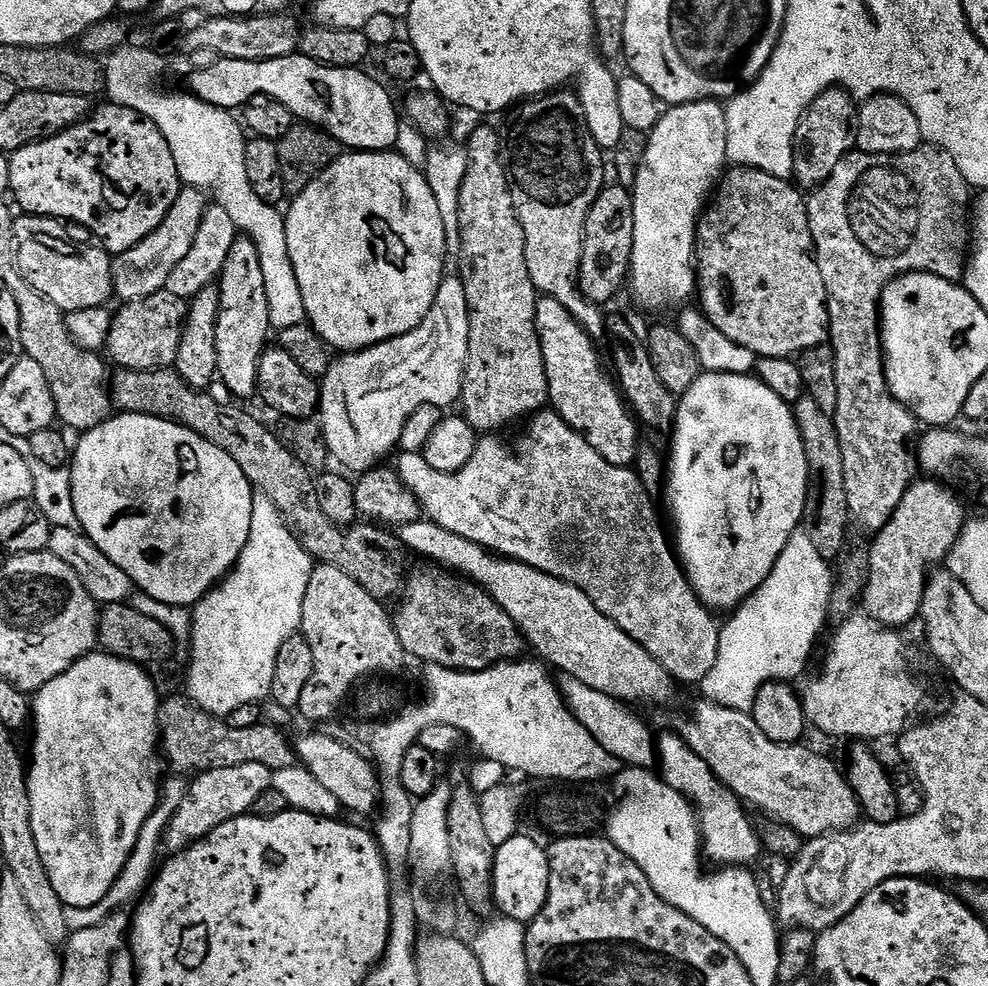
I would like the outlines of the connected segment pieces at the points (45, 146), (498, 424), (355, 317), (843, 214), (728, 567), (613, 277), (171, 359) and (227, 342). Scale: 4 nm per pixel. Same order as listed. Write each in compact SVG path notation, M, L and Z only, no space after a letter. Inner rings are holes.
M104 102L99 108L100 105L87 120L67 128L62 134L11 153L8 186L25 213L81 224L101 240L97 241L109 253L119 254L138 246L138 242L145 240L163 222L182 185L178 166L174 166L172 148L149 120L111 102Z
M476 128L468 136L468 145L466 145L468 153L468 165L466 166L466 178L462 180L462 190L460 191L460 209L458 210L458 226L460 227L460 251L458 259L460 259L460 269L458 275L460 281L464 284L466 290L466 302L468 303L468 314L472 317L470 322L470 342L468 343L468 365L464 368L464 389L460 392L459 403L464 404L462 415L467 420L477 434L496 434L507 424L512 424L515 420L521 422L527 421L536 415L549 403L548 398L548 379L546 378L546 362L542 358L542 346L538 338L538 330L536 329L536 302L538 293L534 282L530 278L530 270L526 270L526 238L522 230L522 222L516 213L514 206L514 198L512 191L508 185L508 175L504 169L504 158L502 155L502 136L495 132L492 128Z
M348 150L337 156L335 162L317 180L306 186L306 190L295 193L293 200L296 201L292 205L291 203L287 205L287 215L284 217L286 246L290 246L290 262L294 266L294 278L298 278L298 290L302 290L307 323L324 339L329 349L340 354L362 352L366 348L377 347L387 340L397 340L407 332L413 332L428 317L436 301L440 284L446 275L444 259L449 259L450 253L446 226L442 226L442 214L438 211L438 202L434 198L434 190L430 190L427 175L406 162L406 158L402 158L395 150L386 152Z
M921 146L912 152L901 156L871 156L859 150L853 150L834 166L834 174L826 183L821 184L807 197L808 221L810 222L810 234L812 235L812 247L816 254L818 270L822 270L822 282L828 291L831 303L828 305L828 319L830 321L830 347L836 354L836 381L838 382L838 410L834 417L838 438L842 442L842 458L844 459L844 473L846 474L846 498L848 499L848 515L853 521L856 520L861 529L868 534L877 534L890 522L894 510L898 510L898 504L906 494L906 490L912 483L918 472L918 460L915 455L908 453L908 447L913 447L917 439L918 421L911 410L902 406L894 398L892 391L888 389L888 380L884 376L884 354L880 338L880 300L884 296L884 286L889 280L896 280L908 272L925 272L934 274L938 278L946 278L953 282L964 279L964 270L970 255L970 186L966 178L962 178L962 170L954 166L954 158L946 154L940 148Z
M704 372L704 373L703 373L703 374L701 374L701 375L700 375L700 377L699 377L699 378L698 378L698 382L694 382L694 386L690 386L690 390L686 390L686 391L685 391L685 392L684 392L684 394L683 394L683 396L681 396L681 397L679 397L679 400L678 400L678 403L677 403L677 405L676 405L676 423L675 423L675 425L674 425L674 431L673 431L673 432L672 432L672 433L671 433L671 436L672 436L672 464L671 464L671 460L670 460L670 467L669 467L669 468L668 468L668 469L667 469L667 472L666 472L666 492L667 492L667 488L668 488L668 504L669 504L669 506L670 506L670 507L672 507L672 528L673 528L673 530L674 530L674 531L676 531L676 540L675 540L675 536L674 536L674 551L675 551L675 553L676 553L676 555L677 555L677 557L678 557L678 559L679 559L679 561L680 561L680 563L681 563L681 565L682 565L682 567L683 567L683 569L684 569L684 575L685 575L685 576L687 576L687 577L688 577L688 580L689 580L689 581L690 581L690 582L691 582L691 584L692 584L692 589L694 589L694 590L695 590L695 591L696 591L696 597L697 597L697 598L698 598L698 599L699 599L699 600L700 600L700 601L702 601L702 603L703 603L703 604L705 604L705 605L706 605L706 606L707 606L707 608L708 608L708 609L709 609L709 610L717 610L717 609L716 609L716 608L728 608L728 609L727 609L727 610L735 610L735 609L737 609L737 608L739 608L739 607L740 607L740 605L741 605L741 604L743 604L743 603L744 603L744 601L745 601L745 600L747 600L747 599L748 599L748 597L749 597L749 596L753 596L753 595L754 595L754 594L755 594L755 593L756 593L756 591L758 591L758 589L760 589L760 588L761 588L761 587L762 587L762 586L763 586L763 585L764 585L764 583L765 583L765 582L766 582L766 578L770 578L770 570L774 570L774 562L778 562L778 554L782 554L782 550L783 550L783 549L784 549L784 547L785 547L785 546L786 546L786 542L790 542L790 534L794 534L794 533L795 533L795 532L797 532L797 530L798 530L798 529L799 529L799 528L800 528L800 527L801 527L801 524L802 524L802 521L803 521L803 519L804 519L804 507L805 507L805 506L806 506L806 502L807 502L807 501L808 501L808 486L809 486L809 483L810 483L810 469L809 469L809 466L808 466L808 459L807 459L807 458L806 458L806 450L805 450L805 449L804 449L804 447L803 447L803 446L802 446L802 434L801 434L801 433L800 433L800 427L799 427L799 426L798 426L798 425L797 425L797 424L796 424L796 414L795 414L795 411L794 411L794 408L793 408L793 405L790 405L790 404L787 404L787 403L786 403L786 402L782 402L782 398L778 398L778 394L774 394L774 390L770 390L770 386L766 386L766 385L765 385L765 384L763 384L763 382L762 382L762 381L760 381L760 380L759 380L759 378L757 378L757 377L756 377L756 376L755 376L755 375L752 375L752 374L749 374L749 375L747 375L747 376L739 376L739 375L738 375L738 374L722 374L722 373L721 373L721 372Z
M606 186L598 194L590 214L586 218L584 227L584 249L580 263L580 293L591 304L607 305L607 300L612 300L620 292L620 287L625 287L630 276L632 266L632 251L634 250L634 202L631 191L624 186Z
M159 292L142 302L130 302L113 315L106 356L117 369L125 372L159 372L175 365L185 330L189 301L178 294Z
M237 235L230 254L218 277L220 291L220 318L217 322L217 350L219 383L228 387L232 396L248 400L257 395L258 366L260 355L269 343L270 306L266 302L266 282L262 278L262 265L258 263L258 254L254 242L249 236Z

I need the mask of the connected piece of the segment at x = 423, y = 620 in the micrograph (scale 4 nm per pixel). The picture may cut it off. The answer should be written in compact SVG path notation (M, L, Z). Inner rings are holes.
M424 566L428 568L420 568L411 573L407 577L404 591L399 597L398 603L400 603L400 609L394 612L394 623L396 626L396 633L398 638L402 642L405 653L409 657L412 656L416 660L424 660L425 665L437 664L438 666L446 666L447 668L453 668L459 672L481 672L487 668L492 668L496 664L506 664L510 660L519 660L525 655L526 652L526 641L523 636L520 635L518 629L516 629L516 624L512 621L508 615L496 605L494 598L489 596L487 592L478 584L472 583L471 580L467 578L461 578L459 575L453 574L451 571L445 570L440 566Z

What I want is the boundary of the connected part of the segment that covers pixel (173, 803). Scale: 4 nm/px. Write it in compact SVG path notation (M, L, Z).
M165 779L163 781L162 795L160 801L154 806L154 814L150 814L150 818L146 818L146 822L142 826L142 834L138 834L138 842L134 842L134 850L122 870L122 874L118 874L114 886L110 886L106 898L102 898L102 902L98 902L94 906L82 906L81 908L65 907L66 926L72 932L86 930L90 926L98 926L98 922L102 922L112 912L119 912L125 909L128 906L126 904L130 900L133 899L132 901L135 901L149 887L150 881L157 871L158 861L161 859L160 852L162 853L164 835L168 829L168 824L174 818L174 814L178 814L178 808L182 806L182 802L188 793L189 781L187 779L172 779L176 780Z

